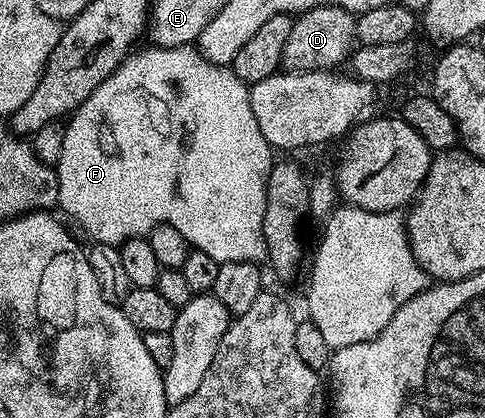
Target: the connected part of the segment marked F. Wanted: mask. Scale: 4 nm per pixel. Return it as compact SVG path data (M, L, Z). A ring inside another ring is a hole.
M154 46L140 47L138 50L132 51L127 59L120 64L118 70L113 74L109 74L109 78L105 78L105 82L101 82L101 86L97 86L97 90L93 90L93 94L89 94L89 98L85 98L85 102L75 112L70 113L69 119L65 124L65 143L61 158L57 165L59 173L59 203L60 209L64 208L89 235L95 244L114 244L116 246L124 244L129 238L137 238L138 236L150 237L152 230L159 224L168 224L177 230L181 230L181 234L185 234L185 238L190 242L192 249L196 252L204 252L209 254L209 258L213 258L219 265L225 262L259 262L266 257L267 247L265 246L265 238L263 237L263 219L265 218L265 194L267 193L267 183L269 182L269 174L271 173L271 165L273 163L273 149L267 143L265 134L261 134L261 130L257 126L257 118L253 116L253 106L251 105L251 89L245 81L237 78L237 74L229 66L221 64L210 64L206 57L202 55L198 47L184 46L181 48L157 48Z

